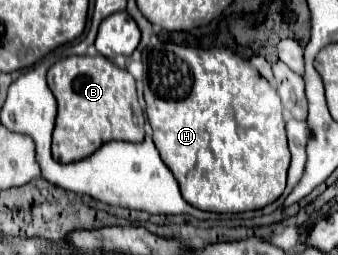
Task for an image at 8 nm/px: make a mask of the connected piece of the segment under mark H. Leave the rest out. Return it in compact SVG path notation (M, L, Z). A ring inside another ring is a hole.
M159 42L155 48L143 50L143 98L147 104L147 118L153 126L153 142L161 160L177 178L183 198L199 210L259 210L277 200L285 190L289 150L277 80L275 74L273 84L261 78L249 60L251 58L241 58L225 47L193 49L183 44Z

